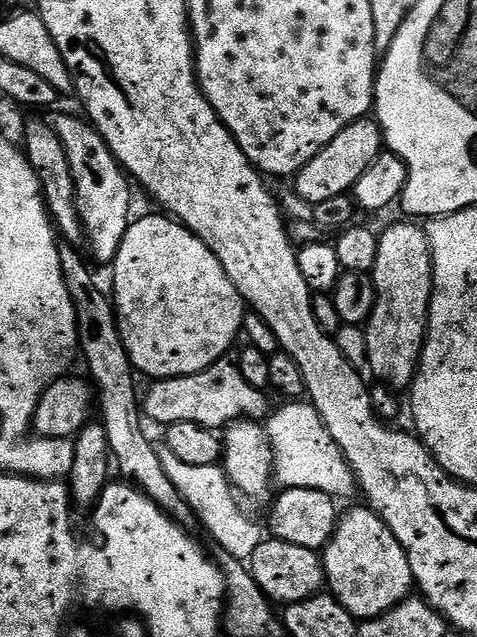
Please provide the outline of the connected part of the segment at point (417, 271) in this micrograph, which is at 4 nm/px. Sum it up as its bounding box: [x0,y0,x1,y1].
[364,222,433,390]

